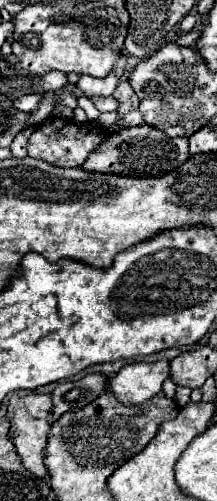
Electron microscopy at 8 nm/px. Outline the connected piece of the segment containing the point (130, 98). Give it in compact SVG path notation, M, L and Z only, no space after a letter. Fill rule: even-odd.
M122 80L112 96L120 102L120 108L118 108L120 114L126 114L126 112L138 108L138 96L136 96L136 92L132 90L132 86L128 84L128 80Z

